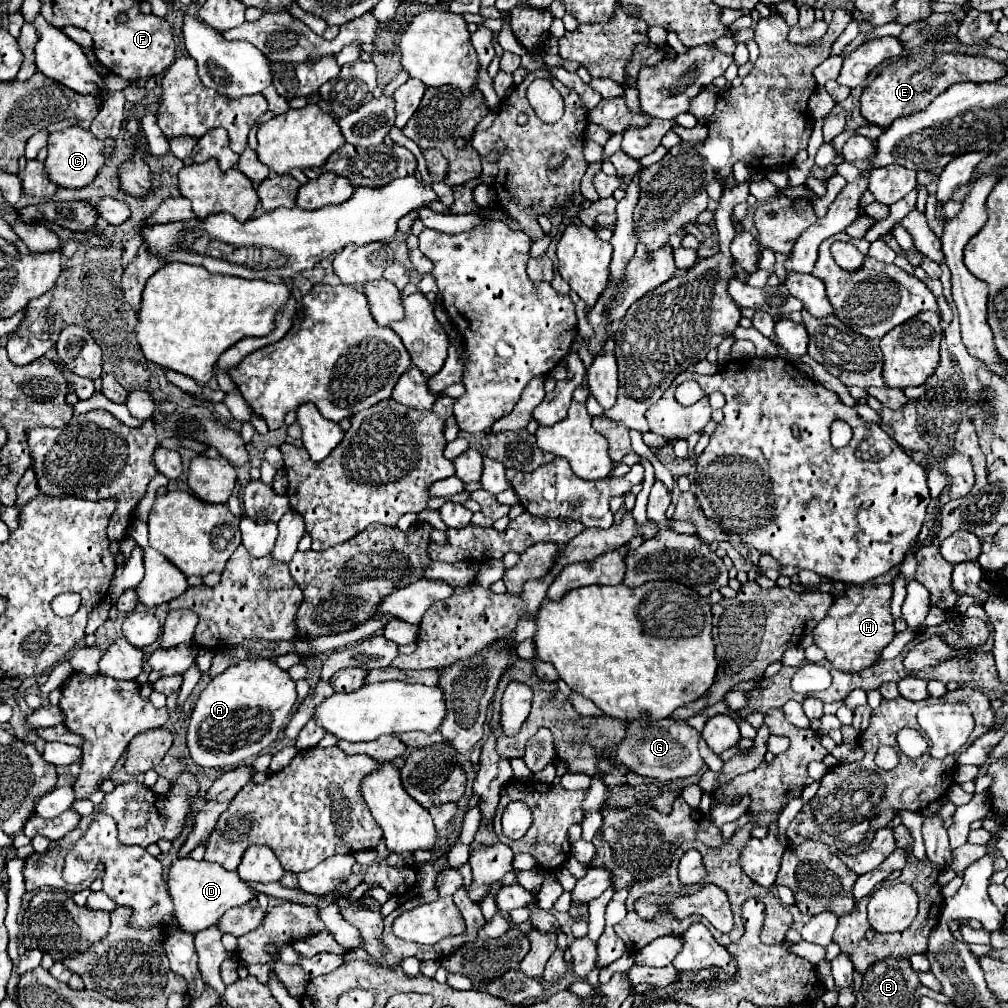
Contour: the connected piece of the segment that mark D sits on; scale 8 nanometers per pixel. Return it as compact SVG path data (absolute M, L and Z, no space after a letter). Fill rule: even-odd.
M191 856L179 858L173 862L169 876L167 876L167 888L175 904L175 918L179 926L185 932L199 932L205 930L221 920L221 916L233 908L233 906L243 906L251 900L257 900L257 890L251 888L237 870L225 870L221 864L213 864L207 860L193 860Z

